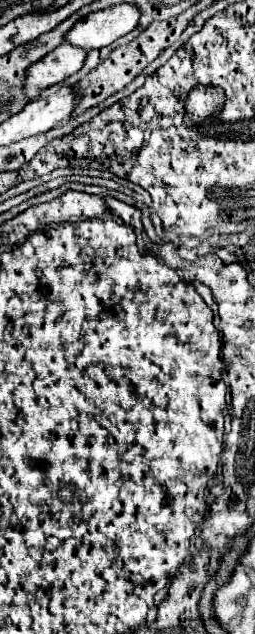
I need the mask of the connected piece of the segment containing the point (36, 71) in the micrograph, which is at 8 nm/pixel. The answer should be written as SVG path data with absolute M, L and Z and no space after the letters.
M67 42L59 44L55 50L45 54L41 60L31 64L25 72L25 88L23 94L29 100L41 96L41 90L63 82L71 74L75 74L87 56L87 50L77 50Z

